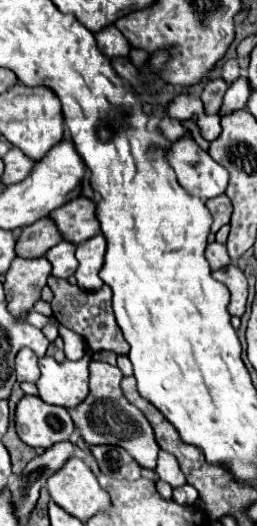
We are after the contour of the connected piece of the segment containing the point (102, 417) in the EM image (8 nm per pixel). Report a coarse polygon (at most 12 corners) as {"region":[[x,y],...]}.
{"region":[[90,362],[90,394],[70,410],[88,446],[122,446],[142,468],[160,448],[124,398],[122,372]]}

